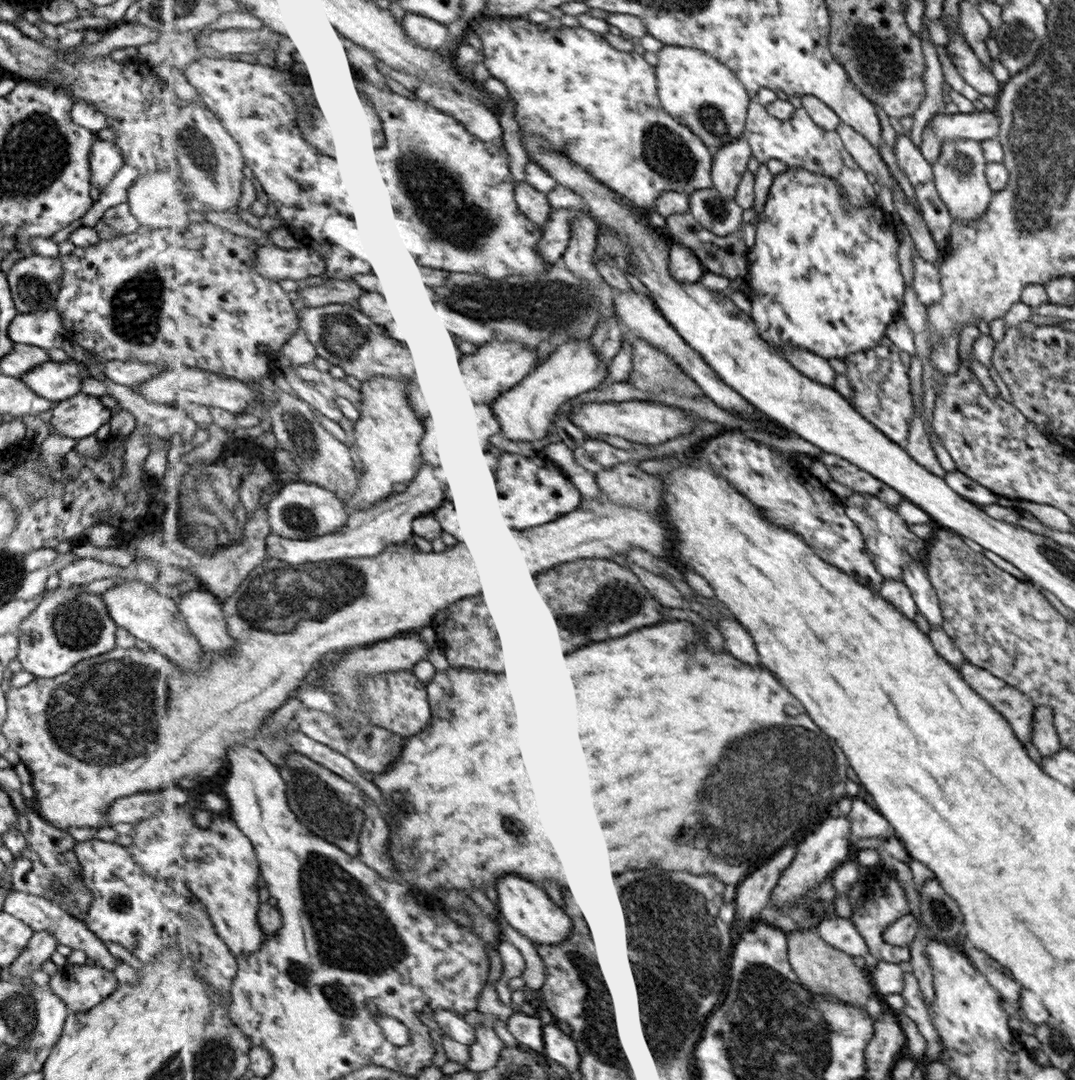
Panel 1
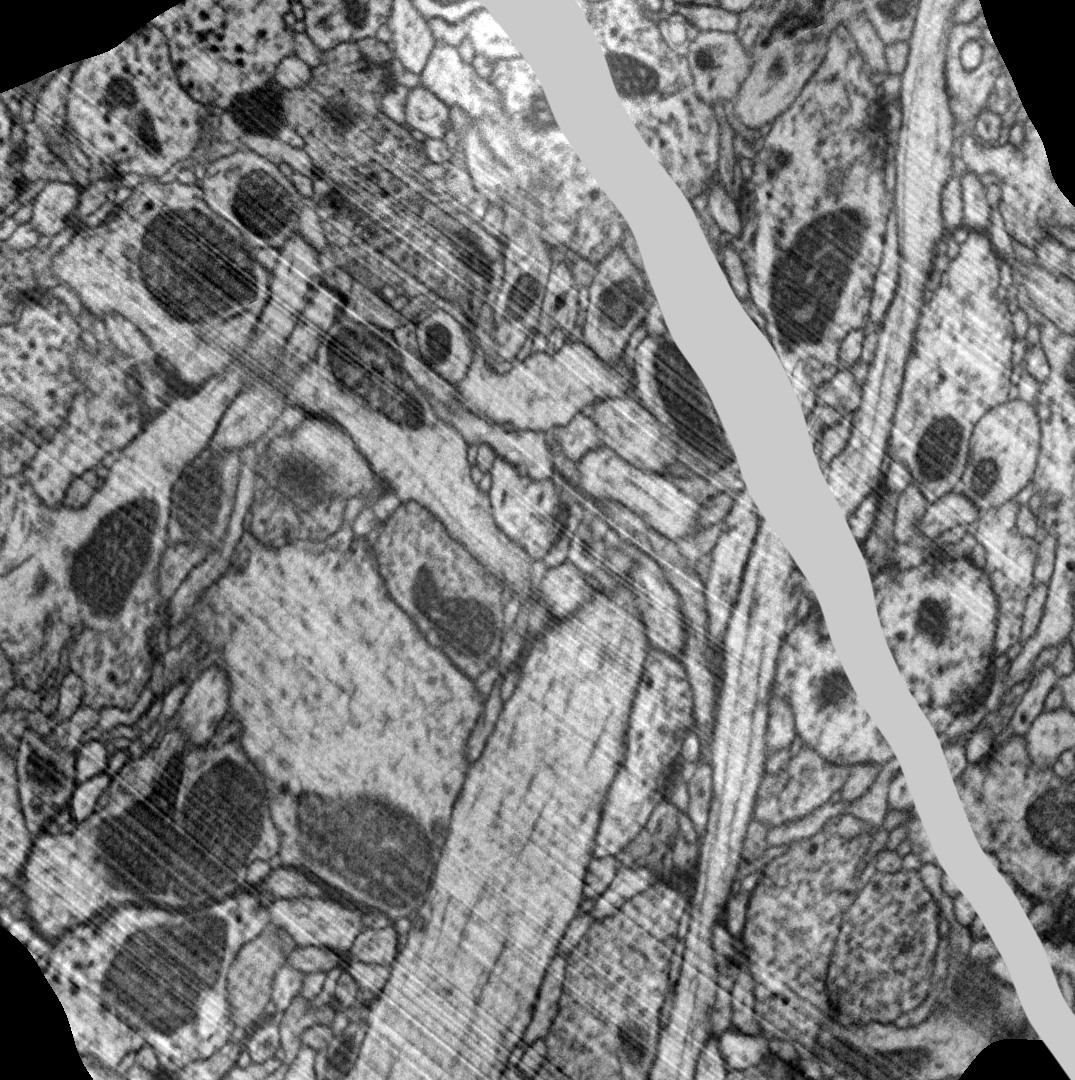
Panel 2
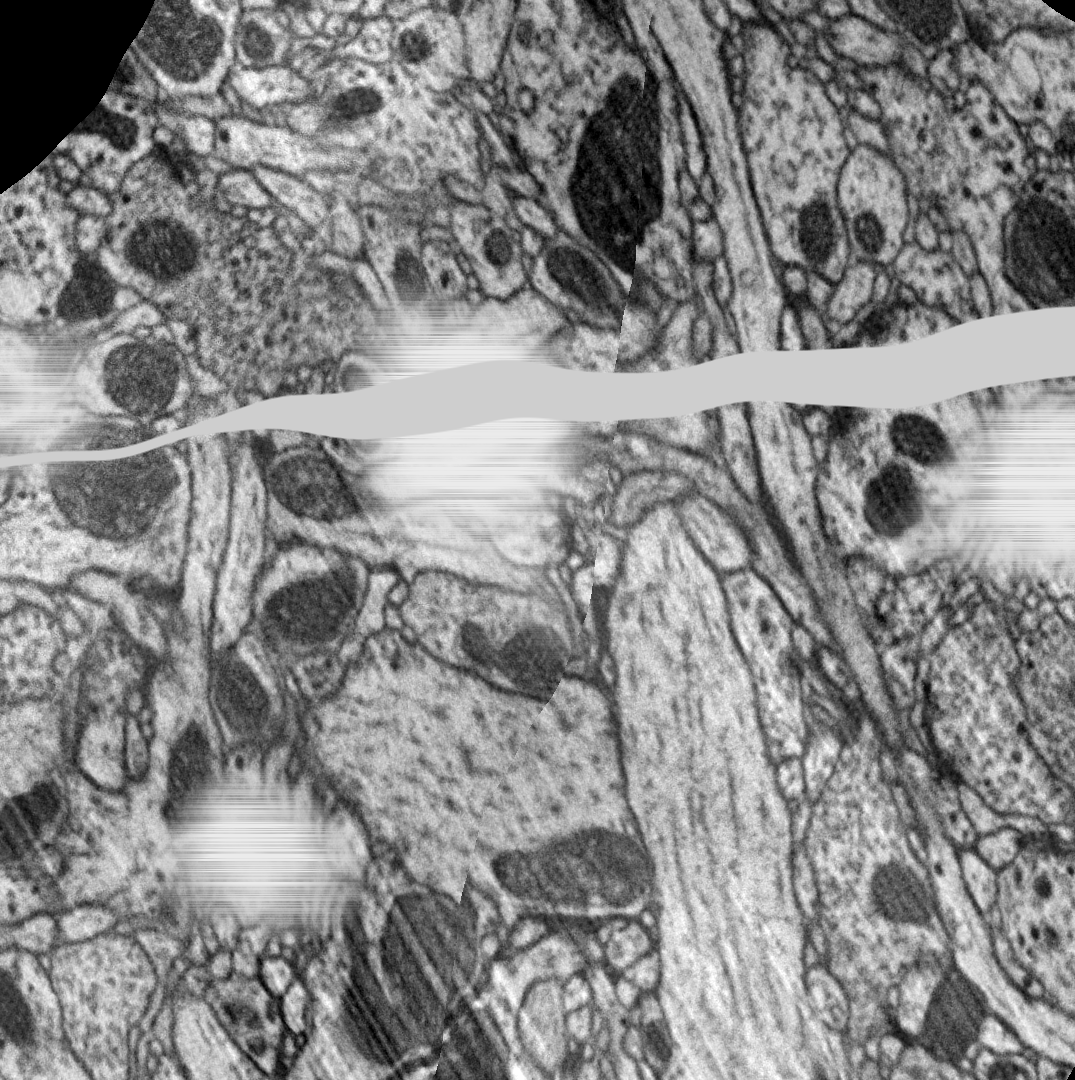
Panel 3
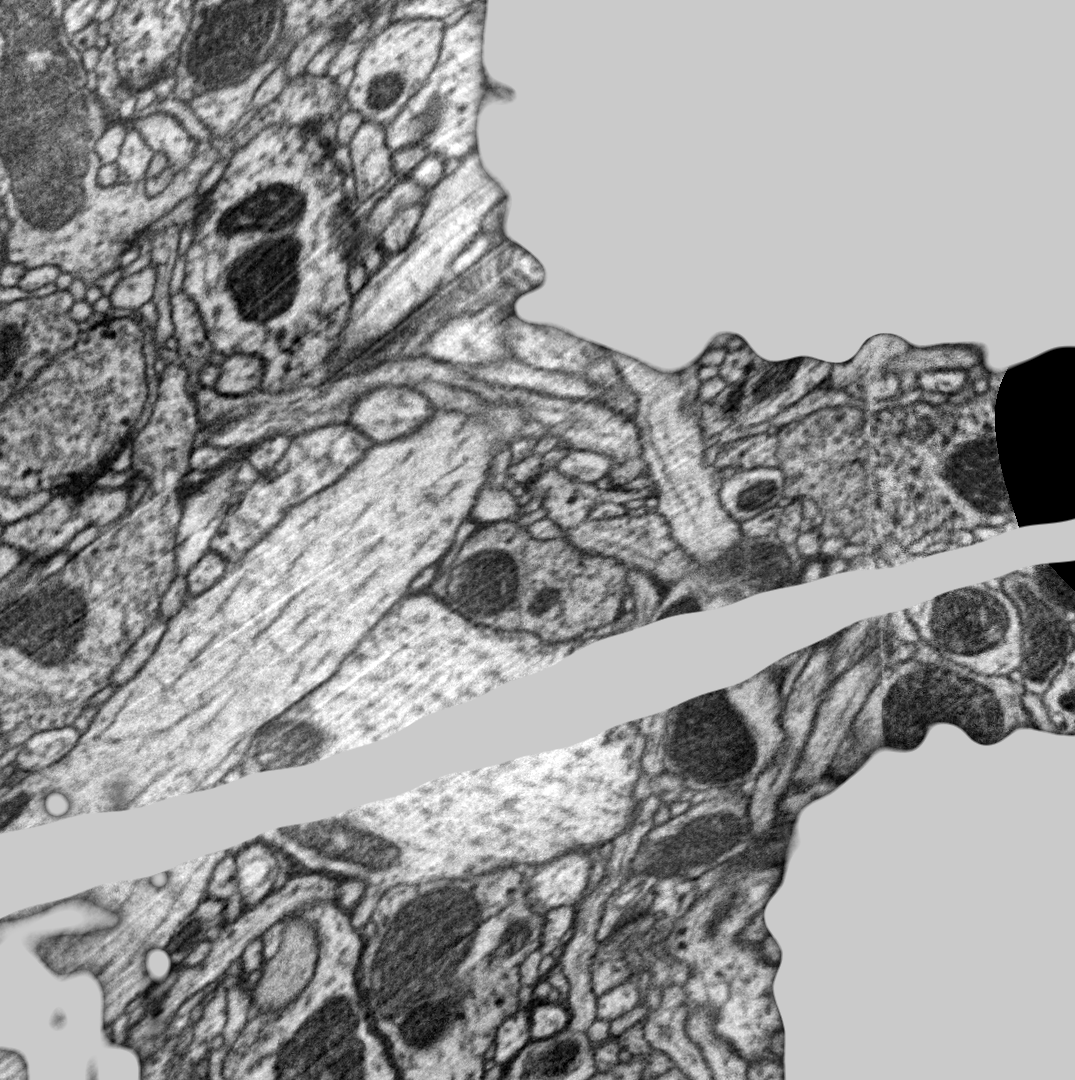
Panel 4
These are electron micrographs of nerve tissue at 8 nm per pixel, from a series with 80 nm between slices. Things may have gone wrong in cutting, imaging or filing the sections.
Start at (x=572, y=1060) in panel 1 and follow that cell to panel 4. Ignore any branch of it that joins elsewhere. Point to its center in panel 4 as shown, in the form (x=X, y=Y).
(x=513, y=1032)

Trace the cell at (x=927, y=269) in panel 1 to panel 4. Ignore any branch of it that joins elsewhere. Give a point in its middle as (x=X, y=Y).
(x=134, y=292)

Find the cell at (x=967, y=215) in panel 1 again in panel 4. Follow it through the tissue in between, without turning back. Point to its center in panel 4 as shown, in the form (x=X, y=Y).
(x=134, y=159)

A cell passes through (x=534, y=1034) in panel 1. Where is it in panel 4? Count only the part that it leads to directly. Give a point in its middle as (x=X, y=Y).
(x=545, y=1019)

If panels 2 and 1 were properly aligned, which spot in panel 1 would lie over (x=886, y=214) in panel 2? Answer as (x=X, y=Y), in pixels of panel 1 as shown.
(x=413, y=95)

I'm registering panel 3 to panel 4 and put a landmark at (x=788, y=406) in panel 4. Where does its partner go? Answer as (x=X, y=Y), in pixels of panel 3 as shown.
(x=381, y=287)

